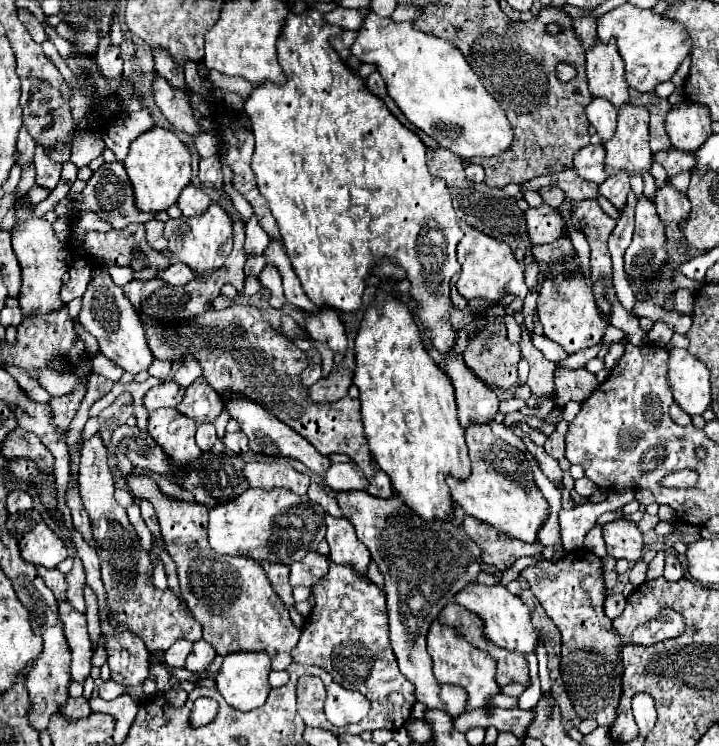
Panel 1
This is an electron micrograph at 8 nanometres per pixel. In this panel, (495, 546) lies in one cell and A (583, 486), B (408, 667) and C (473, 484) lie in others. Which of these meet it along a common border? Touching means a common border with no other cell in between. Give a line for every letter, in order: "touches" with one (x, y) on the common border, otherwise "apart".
A: apart
B: touches (473, 540)
C: touches (499, 531)

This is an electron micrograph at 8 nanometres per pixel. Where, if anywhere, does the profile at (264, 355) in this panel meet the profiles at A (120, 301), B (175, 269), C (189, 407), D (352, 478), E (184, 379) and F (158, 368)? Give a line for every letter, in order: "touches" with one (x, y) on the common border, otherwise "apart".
A: touches (140, 321)
B: touches (163, 280)
C: touches (212, 386)
D: touches (360, 470)
E: touches (196, 361)
F: touches (165, 360)

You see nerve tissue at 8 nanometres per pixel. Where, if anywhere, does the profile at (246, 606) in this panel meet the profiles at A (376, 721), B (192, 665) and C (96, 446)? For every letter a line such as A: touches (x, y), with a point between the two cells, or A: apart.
A: touches (295, 645)
B: touches (209, 644)
C: touches (198, 623)

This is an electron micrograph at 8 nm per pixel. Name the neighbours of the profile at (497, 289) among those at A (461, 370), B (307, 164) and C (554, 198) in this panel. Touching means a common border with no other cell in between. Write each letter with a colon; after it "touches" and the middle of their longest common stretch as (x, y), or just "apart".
A: apart
B: touches (456, 246)
C: apart

